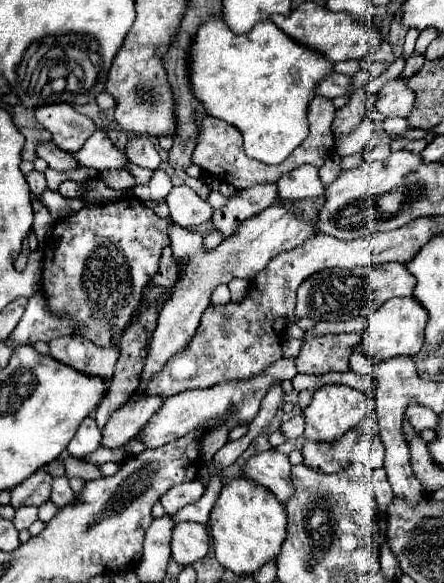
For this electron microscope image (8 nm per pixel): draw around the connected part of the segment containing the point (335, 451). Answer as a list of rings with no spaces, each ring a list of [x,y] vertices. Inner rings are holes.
[[[353,429],[345,433],[345,437],[337,441],[337,445],[307,441],[301,449],[303,465],[317,469],[319,473],[337,473],[349,465],[349,453],[351,453],[355,439],[357,439],[357,431]]]

